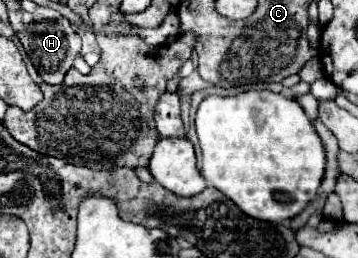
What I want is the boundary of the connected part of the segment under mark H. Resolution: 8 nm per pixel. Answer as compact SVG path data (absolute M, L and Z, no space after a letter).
M66 17L30 23L26 29L16 31L16 37L20 39L22 47L26 49L28 59L32 61L32 65L36 67L36 71L40 73L44 83L50 83L50 85L56 85L64 79L64 75L72 67L74 57L80 53L80 45L82 45L80 35L74 31L74 27L70 25L70 21Z

